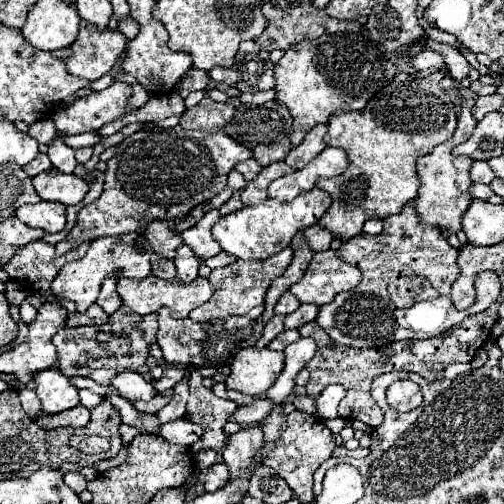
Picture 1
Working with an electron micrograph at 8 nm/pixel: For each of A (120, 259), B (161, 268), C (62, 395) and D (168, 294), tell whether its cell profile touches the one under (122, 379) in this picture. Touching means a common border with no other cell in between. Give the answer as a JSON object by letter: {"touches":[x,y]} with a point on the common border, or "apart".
{"A":"apart","B":"apart","C":"apart","D":"apart"}

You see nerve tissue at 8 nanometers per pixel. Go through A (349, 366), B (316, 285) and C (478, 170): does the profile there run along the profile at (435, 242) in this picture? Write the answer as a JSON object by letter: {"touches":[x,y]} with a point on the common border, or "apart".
{"A":{"touches":[385,342]},"B":{"touches":[351,288]},"C":"apart"}

